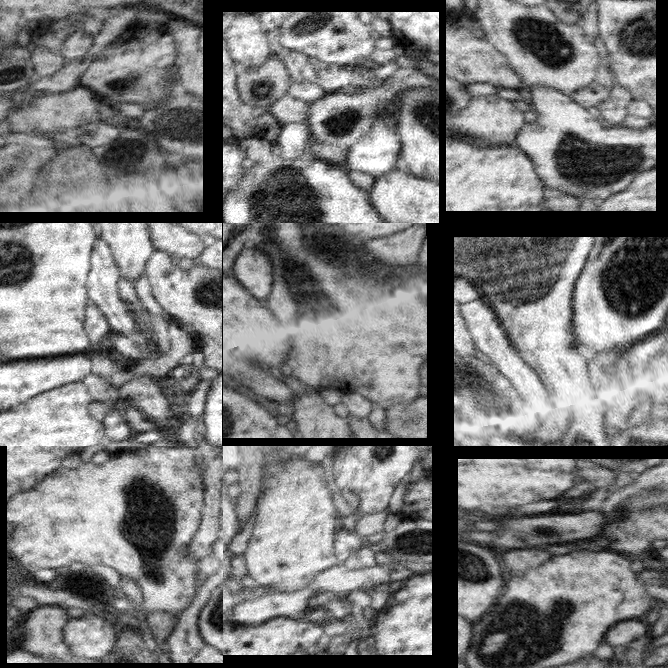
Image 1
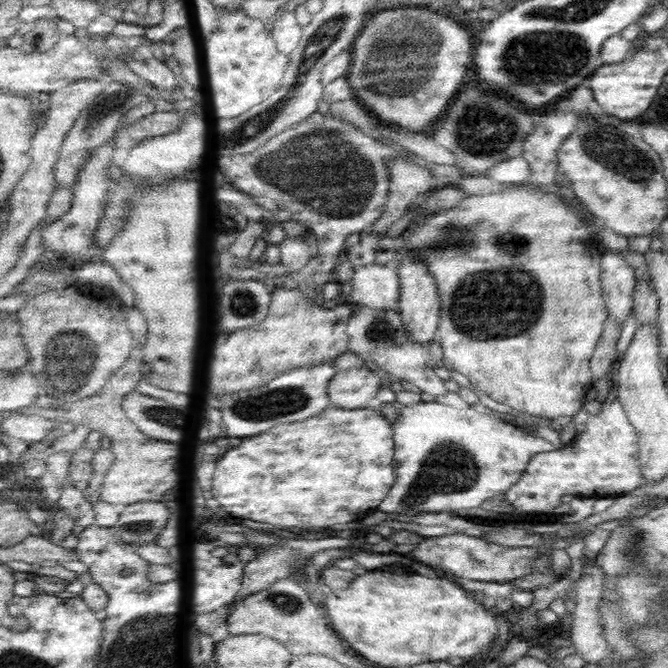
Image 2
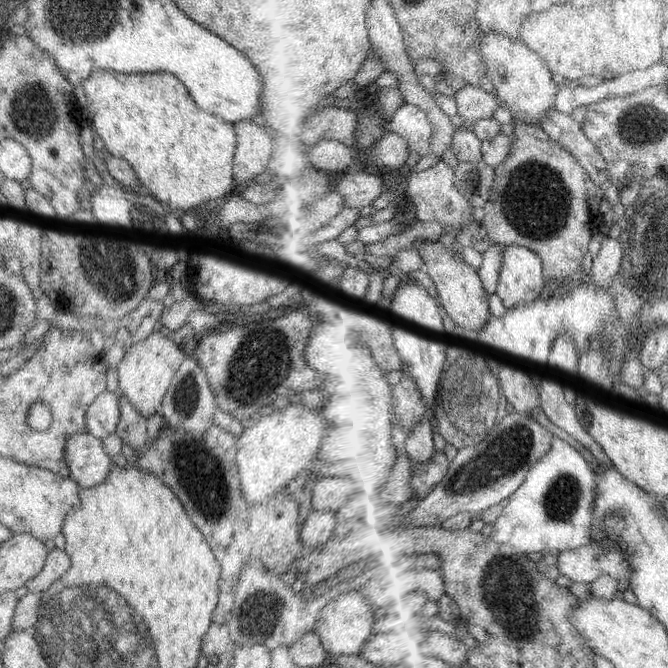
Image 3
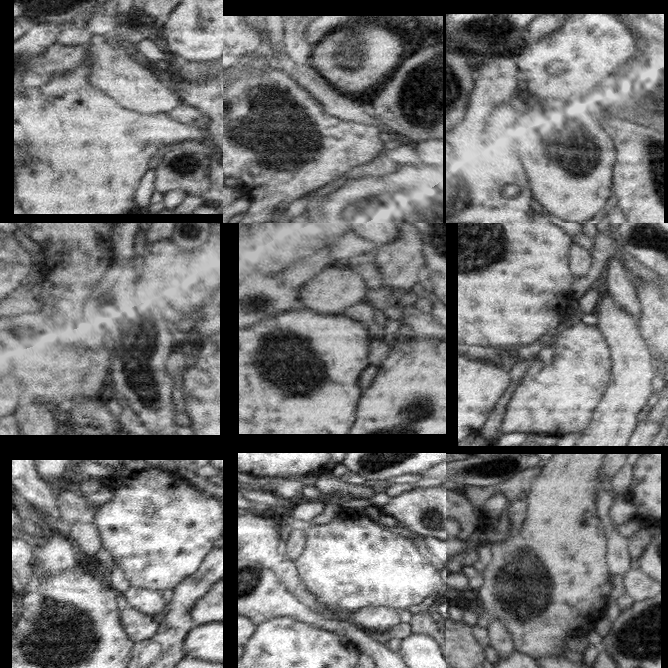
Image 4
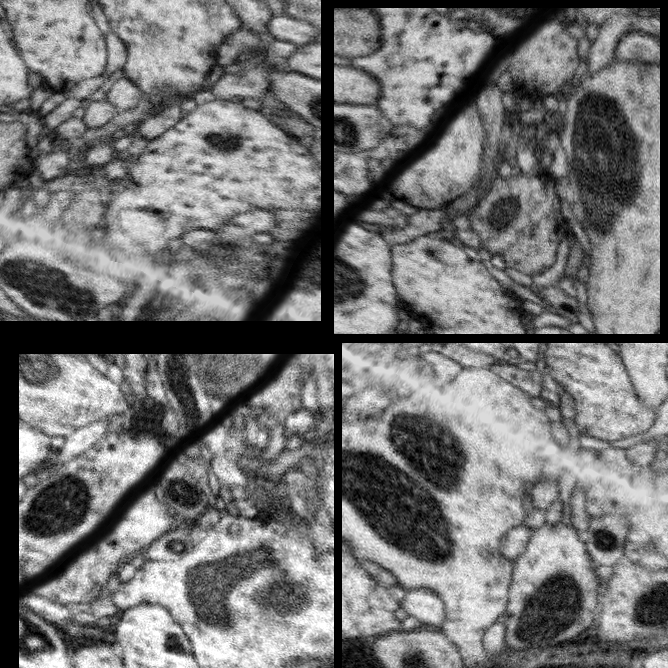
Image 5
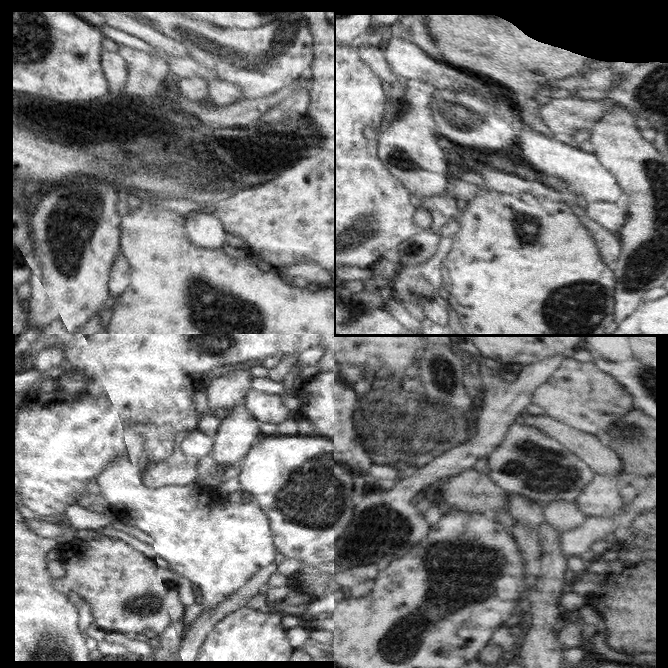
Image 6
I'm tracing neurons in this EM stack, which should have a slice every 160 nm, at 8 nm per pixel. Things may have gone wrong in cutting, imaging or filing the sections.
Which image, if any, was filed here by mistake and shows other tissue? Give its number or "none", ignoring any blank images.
3

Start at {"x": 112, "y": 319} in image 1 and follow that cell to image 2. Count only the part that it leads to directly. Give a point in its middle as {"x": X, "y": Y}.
{"x": 619, "y": 287}

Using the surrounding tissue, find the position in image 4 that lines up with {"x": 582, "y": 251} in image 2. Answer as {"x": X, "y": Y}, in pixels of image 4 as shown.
{"x": 527, "y": 221}

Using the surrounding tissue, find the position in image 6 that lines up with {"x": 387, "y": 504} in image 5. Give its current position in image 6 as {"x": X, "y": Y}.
{"x": 224, "y": 306}

